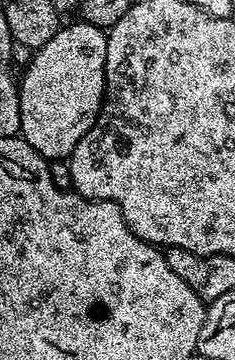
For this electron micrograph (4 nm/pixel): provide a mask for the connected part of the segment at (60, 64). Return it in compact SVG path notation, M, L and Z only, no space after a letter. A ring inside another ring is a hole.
M73 21L59 26L44 46L33 52L20 75L21 138L47 161L65 160L92 129L106 98L106 36L103 28Z

